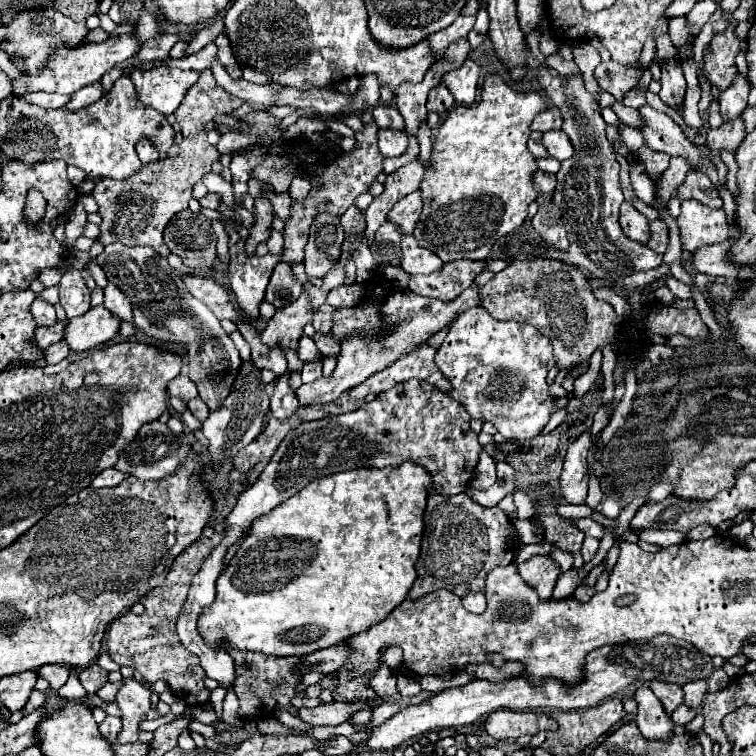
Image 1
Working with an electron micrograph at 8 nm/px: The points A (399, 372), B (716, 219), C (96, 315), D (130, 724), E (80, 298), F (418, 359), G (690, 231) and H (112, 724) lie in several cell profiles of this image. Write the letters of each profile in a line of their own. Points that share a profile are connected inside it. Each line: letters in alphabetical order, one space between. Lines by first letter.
A F
B G
C
D
E
H

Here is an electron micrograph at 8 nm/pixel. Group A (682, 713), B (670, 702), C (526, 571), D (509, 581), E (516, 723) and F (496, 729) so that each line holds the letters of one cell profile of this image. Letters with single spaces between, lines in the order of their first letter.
A
B
C
D
E F

